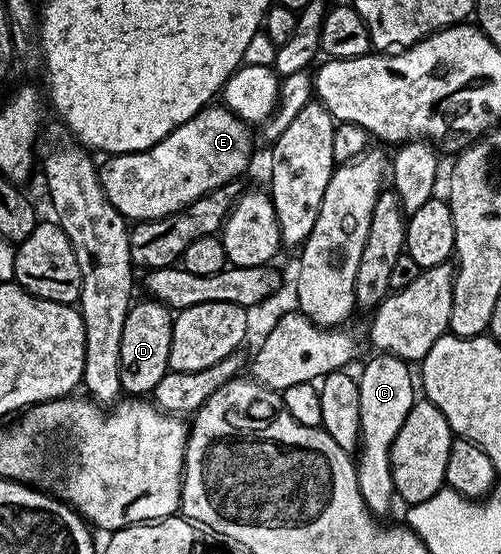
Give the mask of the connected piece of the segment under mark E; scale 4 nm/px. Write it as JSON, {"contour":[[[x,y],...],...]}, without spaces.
{"contour":[[[208,105],[148,151],[110,156],[108,163],[99,167],[105,197],[128,221],[171,215],[205,193],[240,178],[238,175],[251,163],[251,131],[228,107]]]}

